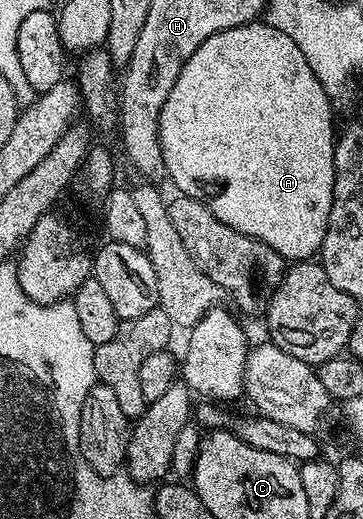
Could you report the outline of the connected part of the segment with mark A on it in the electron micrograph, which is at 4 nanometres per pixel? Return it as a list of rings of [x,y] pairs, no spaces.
[[[251,22],[240,26],[232,26],[228,30],[220,30],[216,34],[212,34],[212,38],[208,38],[204,42],[204,46],[200,46],[200,50],[196,50],[196,54],[192,54],[192,58],[188,58],[188,62],[184,62],[184,70],[180,70],[180,78],[176,78],[176,86],[172,86],[172,94],[168,94],[168,102],[164,102],[164,110],[160,110],[158,137],[160,138],[160,146],[164,150],[164,166],[166,167],[169,183],[174,183],[181,195],[191,196],[200,202],[204,202],[204,206],[208,206],[208,210],[212,210],[212,214],[216,214],[216,218],[220,218],[220,222],[224,222],[224,226],[232,226],[232,230],[240,230],[240,234],[248,234],[252,239],[264,242],[272,250],[279,252],[283,260],[287,262],[309,261],[321,253],[324,234],[328,230],[328,218],[332,210],[332,198],[334,197],[334,146],[336,143],[333,107],[335,108],[335,105],[324,90],[324,86],[320,86],[320,78],[316,78],[316,74],[312,74],[312,66],[308,66],[308,58],[304,58],[304,54],[300,54],[300,46],[296,46],[296,42],[292,42],[292,38],[288,38],[288,34],[280,34],[280,30],[276,30],[271,24],[265,22]]]

